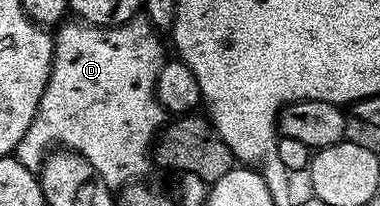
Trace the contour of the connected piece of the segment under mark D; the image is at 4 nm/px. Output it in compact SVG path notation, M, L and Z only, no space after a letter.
M135 18L112 28L99 28L85 22L73 23L63 23L53 33L54 57L48 86L44 86L32 126L28 126L24 138L20 138L16 158L31 170L41 169L48 149L54 146L49 144L63 140L69 151L79 152L100 176L106 172L106 168L102 168L106 160L144 160L151 155L152 145L164 124L163 106L154 95L154 83L164 63L162 40L154 25L145 18Z

